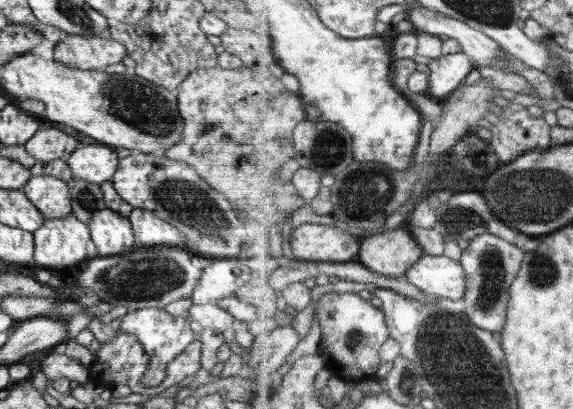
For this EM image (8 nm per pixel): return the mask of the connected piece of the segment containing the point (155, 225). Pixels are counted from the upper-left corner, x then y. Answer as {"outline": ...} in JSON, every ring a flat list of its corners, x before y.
{"outline":[[133,208,127,219,131,222,136,244,142,246,158,244,180,248,186,246,186,234,173,224,162,220,154,211]]}

